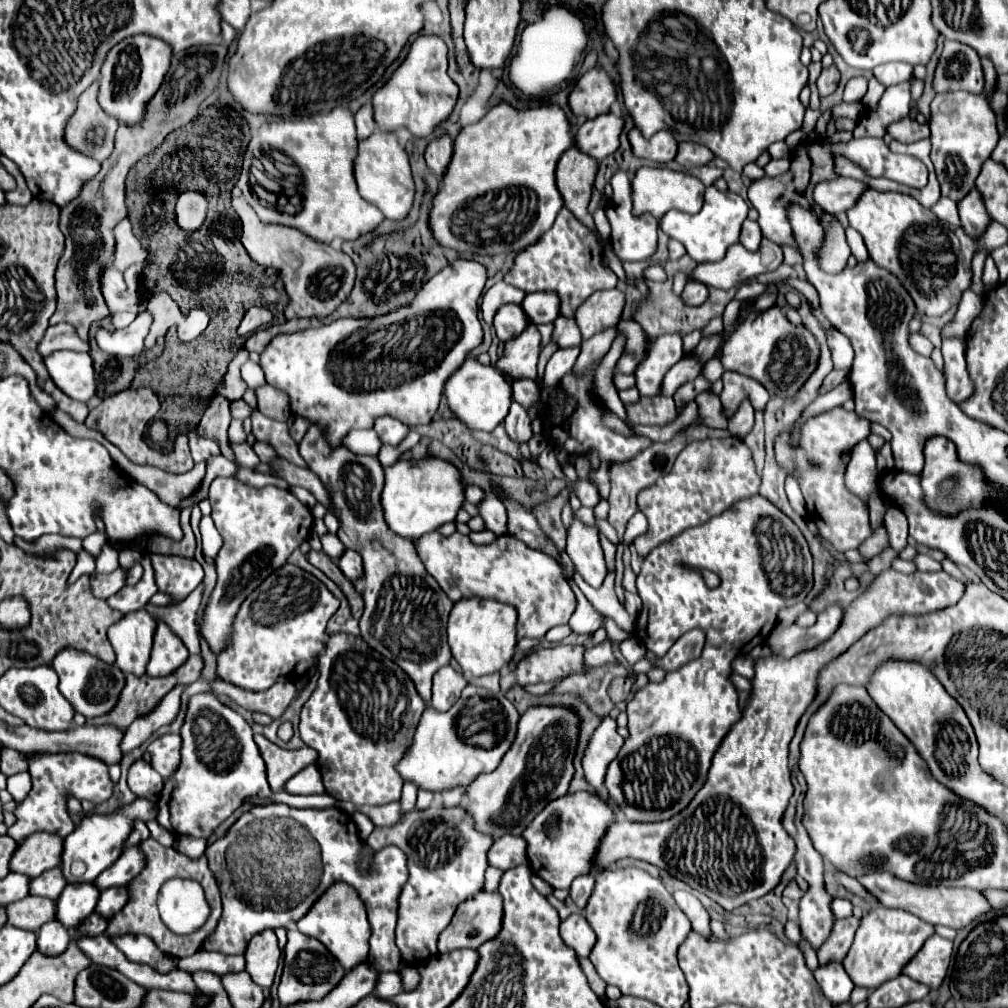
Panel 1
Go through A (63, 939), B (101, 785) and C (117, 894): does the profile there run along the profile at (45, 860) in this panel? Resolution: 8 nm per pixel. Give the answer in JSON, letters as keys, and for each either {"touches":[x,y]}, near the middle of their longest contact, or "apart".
{"A":"apart","B":{"touches":[40,831]},"C":"apart"}

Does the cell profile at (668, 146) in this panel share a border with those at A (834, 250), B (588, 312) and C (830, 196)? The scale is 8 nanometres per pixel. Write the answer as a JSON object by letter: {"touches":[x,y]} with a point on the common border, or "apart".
{"A":"apart","B":"apart","C":"apart"}

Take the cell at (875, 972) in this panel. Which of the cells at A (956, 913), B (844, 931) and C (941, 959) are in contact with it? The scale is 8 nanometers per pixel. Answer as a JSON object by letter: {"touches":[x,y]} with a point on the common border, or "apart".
{"A":{"touches":[907,912]},"B":{"touches":[852,940]},"C":{"touches":[916,952]}}

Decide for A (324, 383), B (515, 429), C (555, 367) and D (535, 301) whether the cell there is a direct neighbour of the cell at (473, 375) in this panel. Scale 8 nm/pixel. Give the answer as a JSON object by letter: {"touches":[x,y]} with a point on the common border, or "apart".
{"A":{"touches":[452,372]},"B":{"touches":[508,410]},"C":"apart","D":"apart"}

